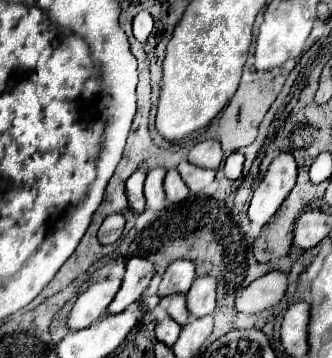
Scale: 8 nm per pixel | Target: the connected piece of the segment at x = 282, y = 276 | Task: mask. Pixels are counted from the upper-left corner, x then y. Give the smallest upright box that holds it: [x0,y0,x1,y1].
[235,271,289,313]

